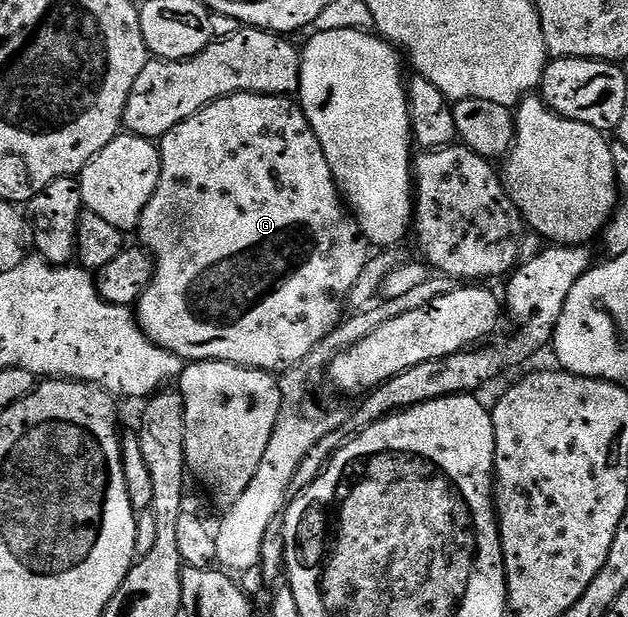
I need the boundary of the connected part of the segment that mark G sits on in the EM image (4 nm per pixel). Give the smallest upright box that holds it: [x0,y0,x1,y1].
[135,93,371,375]

